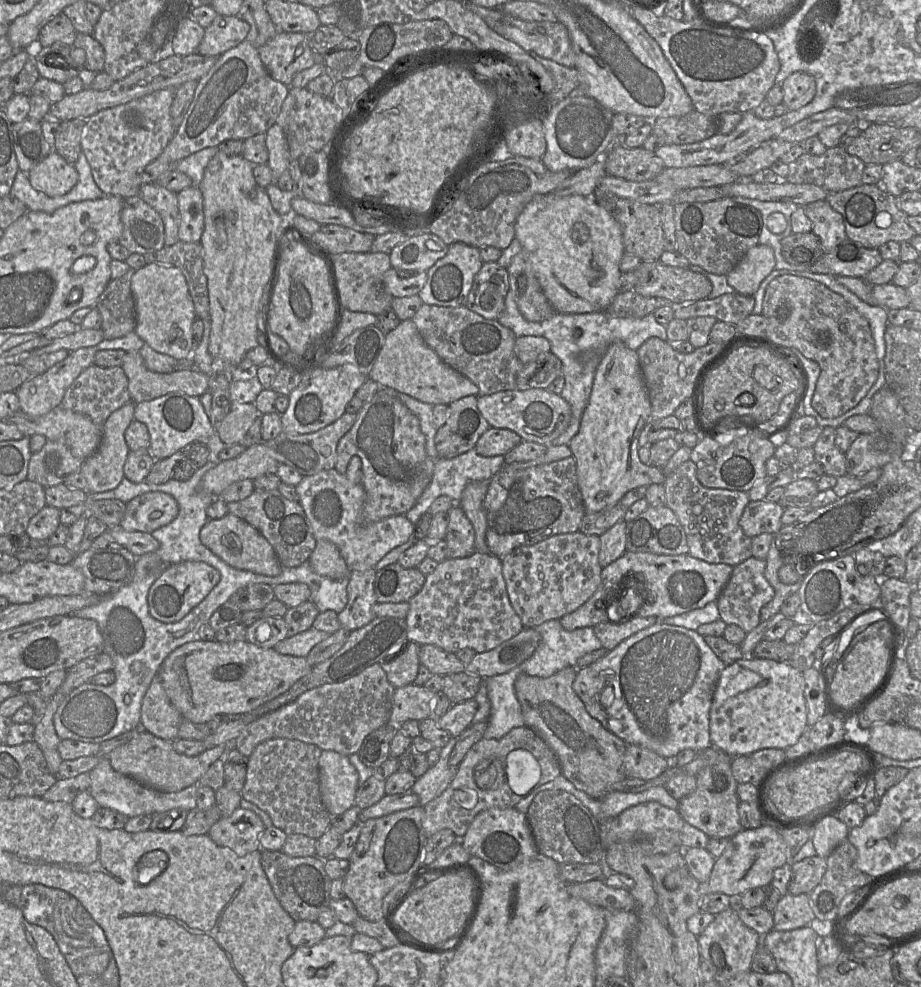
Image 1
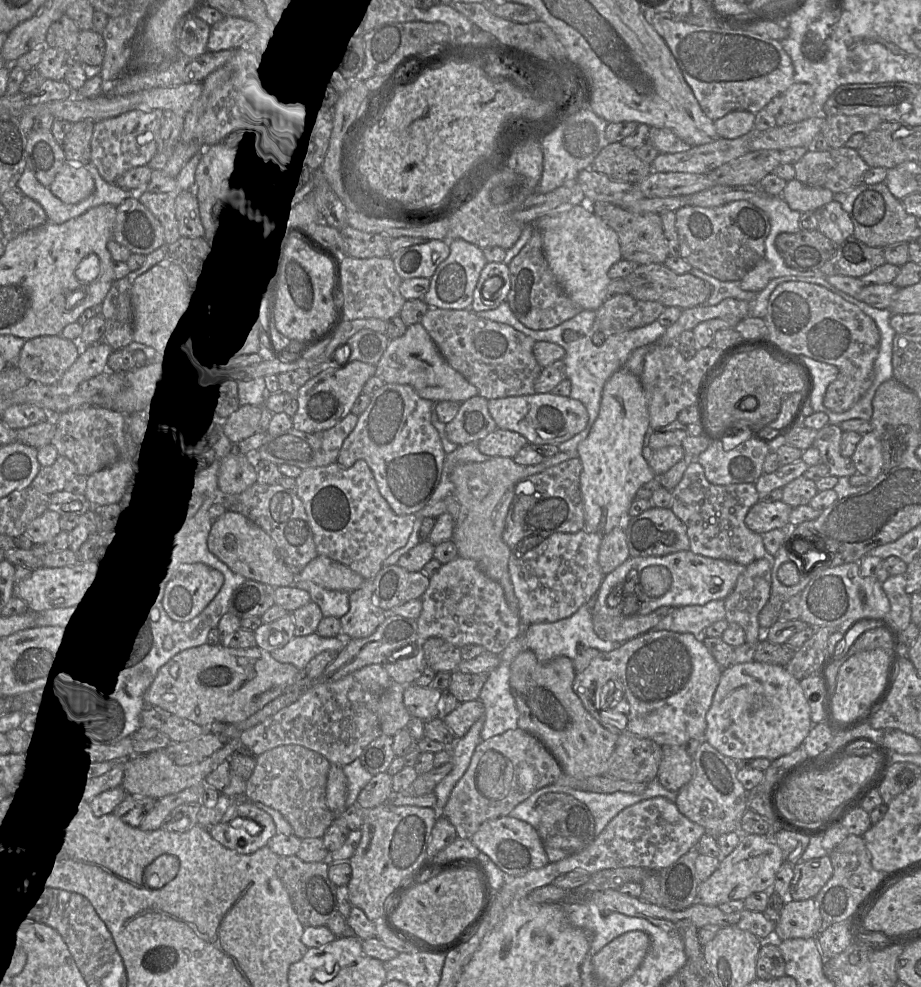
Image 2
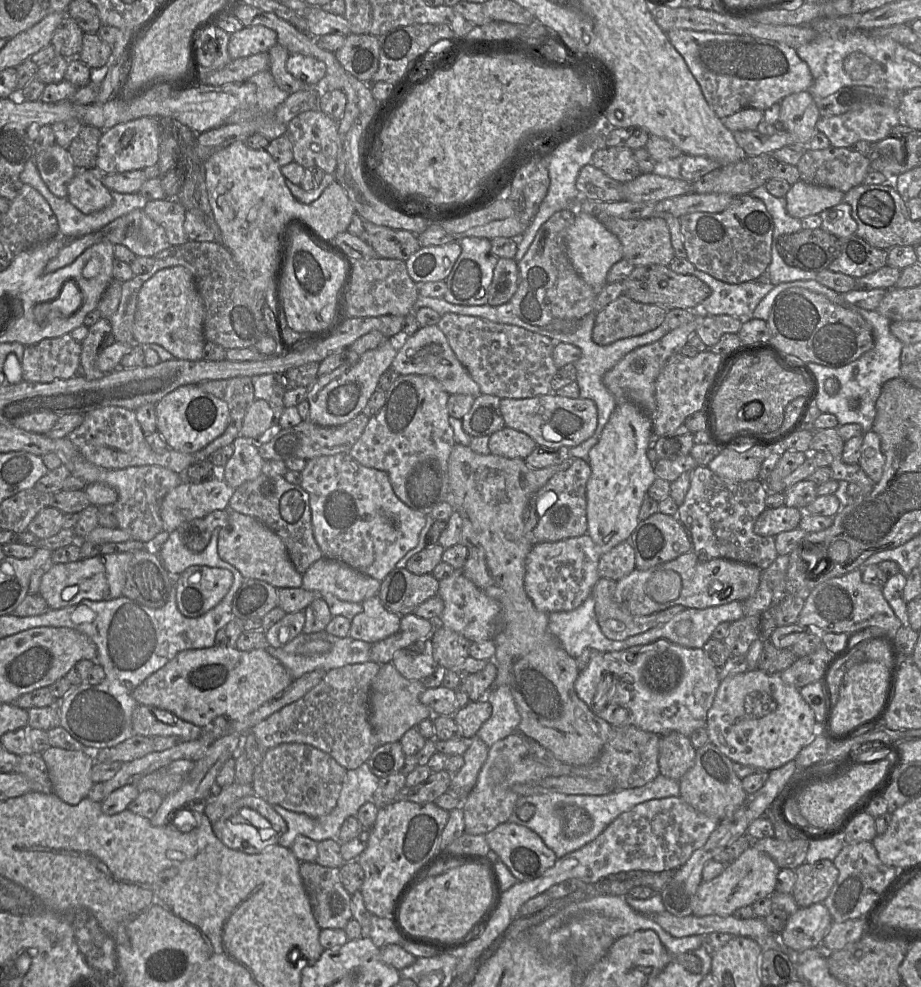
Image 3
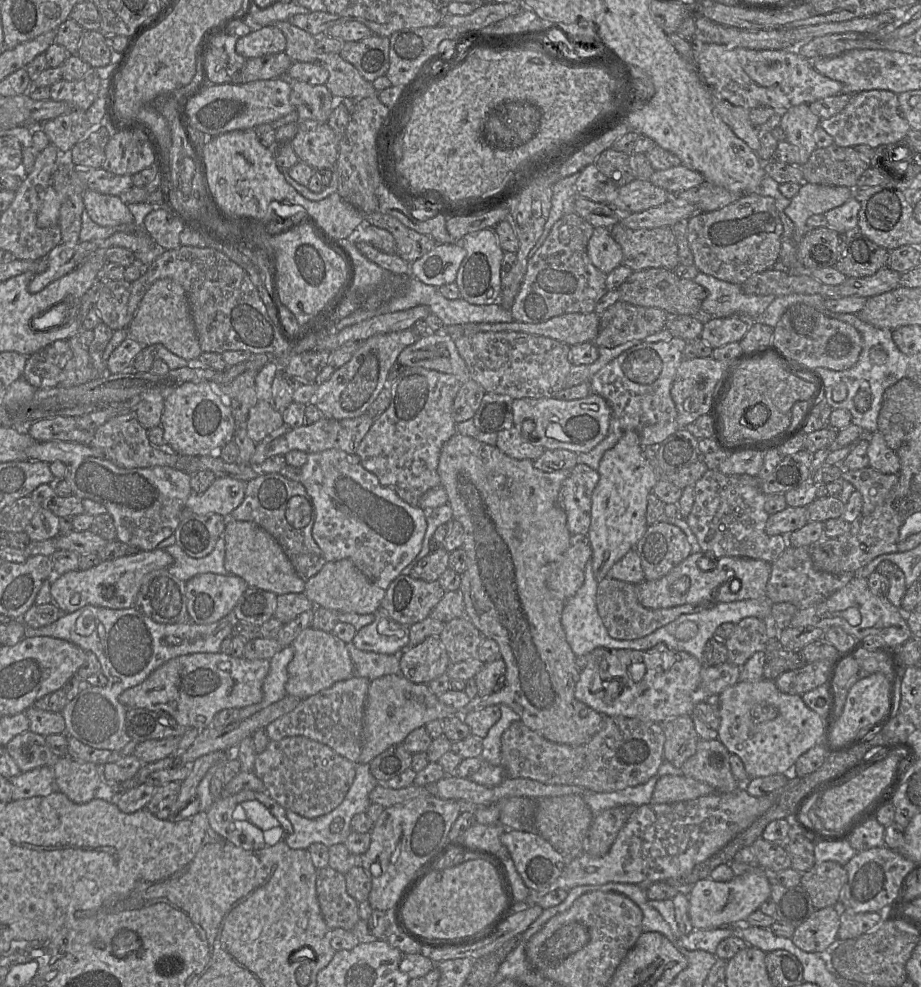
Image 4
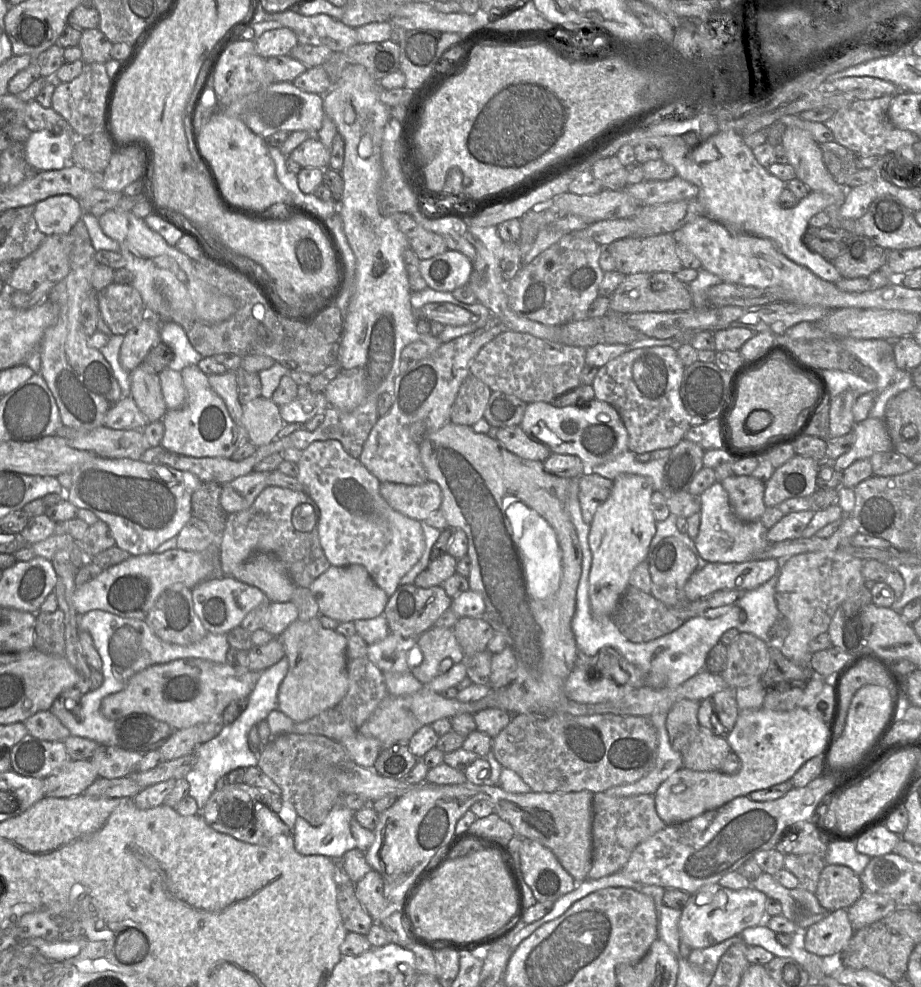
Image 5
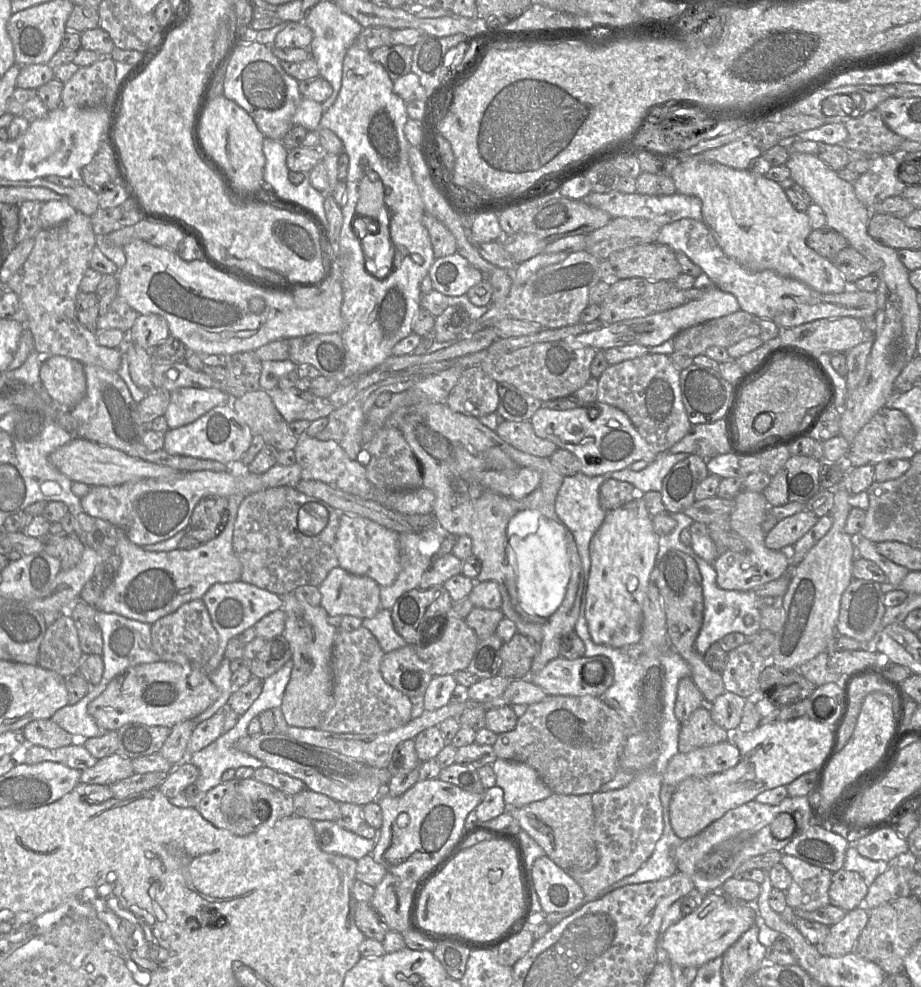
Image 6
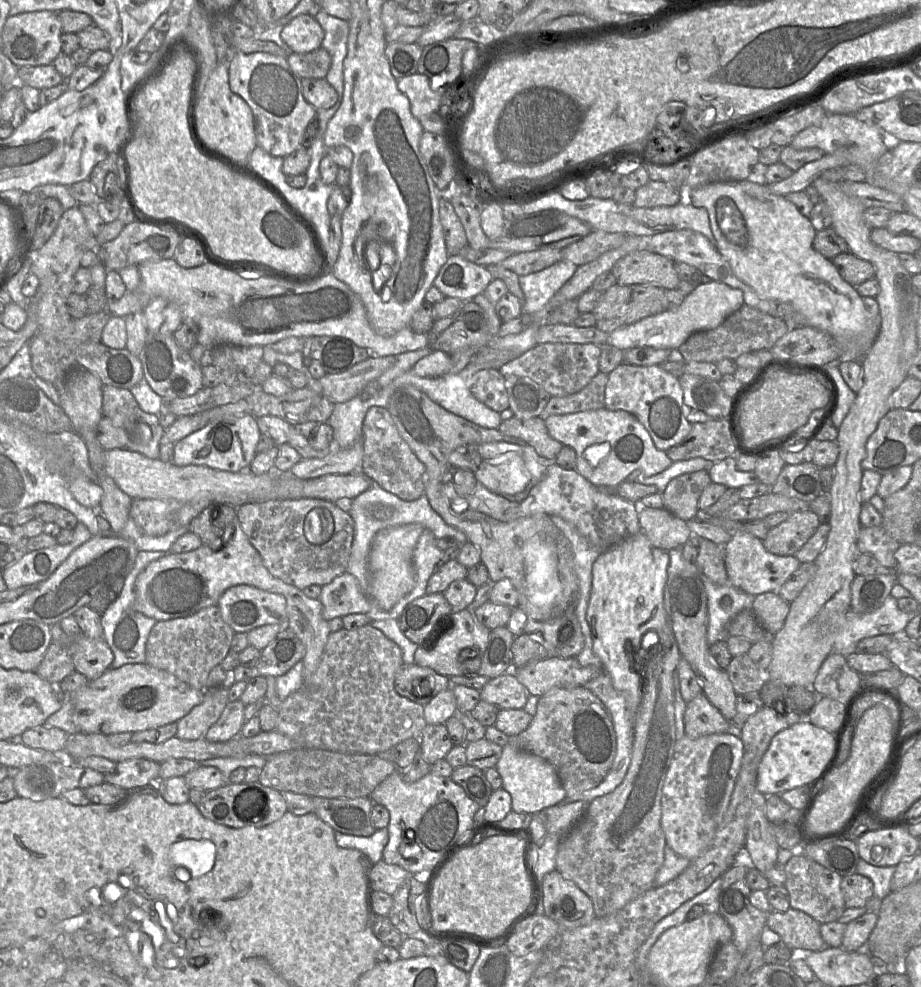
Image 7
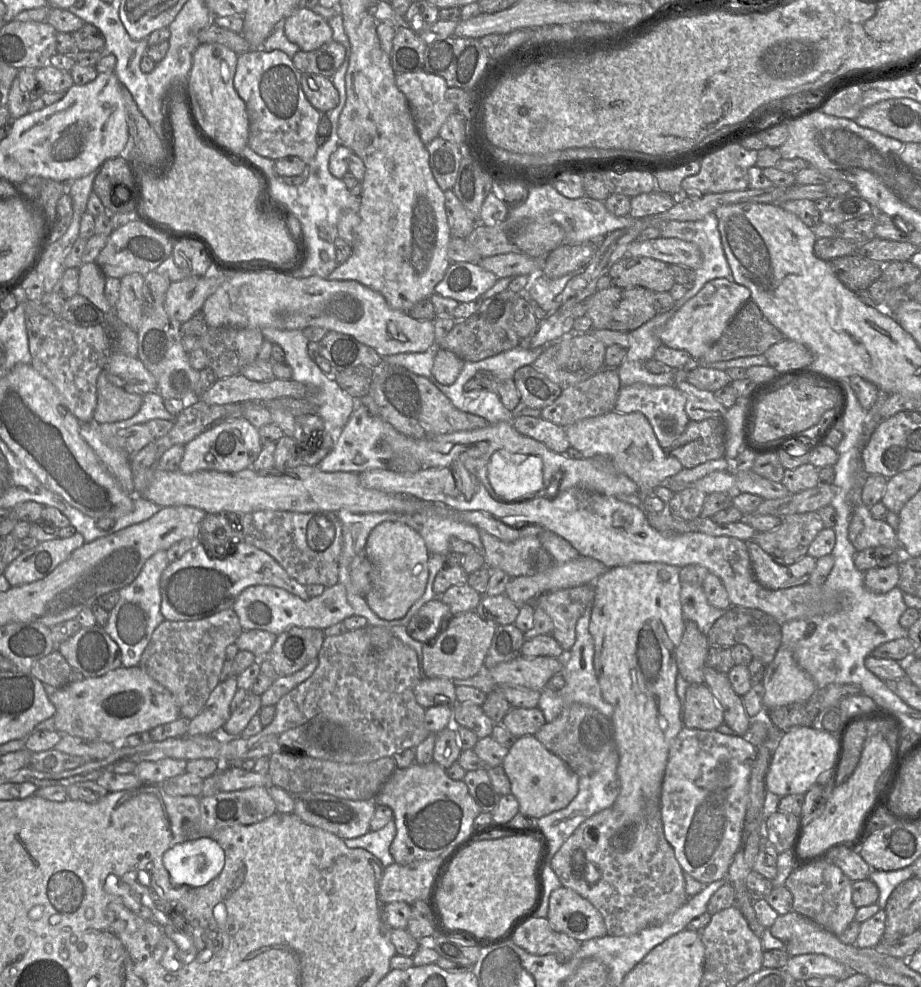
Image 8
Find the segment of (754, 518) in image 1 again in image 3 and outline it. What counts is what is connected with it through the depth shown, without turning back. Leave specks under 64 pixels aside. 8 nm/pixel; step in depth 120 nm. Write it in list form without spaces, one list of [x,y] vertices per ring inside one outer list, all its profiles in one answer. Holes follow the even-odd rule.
[[[786,505],[766,508],[755,521],[754,532],[761,536],[775,537],[781,532],[797,528],[804,513],[803,510]]]

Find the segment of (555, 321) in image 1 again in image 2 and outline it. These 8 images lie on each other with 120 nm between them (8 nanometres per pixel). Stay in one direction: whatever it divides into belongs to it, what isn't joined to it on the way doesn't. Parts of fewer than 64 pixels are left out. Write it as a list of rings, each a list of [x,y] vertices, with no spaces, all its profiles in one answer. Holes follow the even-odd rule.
[[[507,301],[503,302],[496,309],[481,311],[475,314],[491,321],[510,325],[535,341],[556,343],[565,350],[566,353],[562,361],[566,366],[567,379],[571,382],[569,397],[582,402],[589,416],[587,426],[584,430],[557,446],[560,452],[566,453],[577,452],[579,443],[588,436],[599,414],[602,390],[606,381],[616,371],[624,367],[627,358],[635,349],[644,345],[655,344],[666,330],[666,328],[656,320],[646,326],[611,335],[606,338],[601,345],[595,345],[592,342],[592,336],[594,335],[593,323],[596,317],[596,312],[594,310],[583,310],[558,326],[544,330],[532,330],[524,326],[515,317]],[[566,330],[575,332],[575,340],[564,341],[563,334]]]

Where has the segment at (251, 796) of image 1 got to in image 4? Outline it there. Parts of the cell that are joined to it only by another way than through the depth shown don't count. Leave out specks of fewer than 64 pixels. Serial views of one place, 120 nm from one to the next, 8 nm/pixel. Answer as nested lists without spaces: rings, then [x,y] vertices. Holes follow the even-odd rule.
[[[303,736],[270,741],[254,764],[254,773],[263,782],[266,794],[285,809],[309,819],[328,814],[342,803],[355,772],[355,763],[329,746]]]

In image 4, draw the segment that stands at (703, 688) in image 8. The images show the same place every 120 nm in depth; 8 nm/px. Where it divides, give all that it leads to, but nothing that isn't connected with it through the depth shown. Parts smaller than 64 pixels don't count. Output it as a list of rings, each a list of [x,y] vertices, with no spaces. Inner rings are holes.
[[[699,739],[695,754],[680,769],[684,776],[710,785],[715,792],[730,793],[742,785],[732,774],[730,754],[718,739]]]

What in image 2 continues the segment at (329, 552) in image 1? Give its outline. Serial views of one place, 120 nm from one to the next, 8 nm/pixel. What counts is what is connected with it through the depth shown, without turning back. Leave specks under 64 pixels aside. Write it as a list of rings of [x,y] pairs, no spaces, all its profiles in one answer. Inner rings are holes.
[[[318,555],[299,574],[301,580],[311,581],[328,590],[352,592],[365,579],[349,567],[326,556]]]

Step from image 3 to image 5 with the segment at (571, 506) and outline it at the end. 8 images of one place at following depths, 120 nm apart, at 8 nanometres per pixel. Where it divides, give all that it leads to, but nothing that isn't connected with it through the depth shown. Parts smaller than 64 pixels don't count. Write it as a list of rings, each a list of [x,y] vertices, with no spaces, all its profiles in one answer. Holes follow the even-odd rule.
[[[583,474],[579,477],[579,503],[583,520],[591,524],[597,509],[610,496],[613,480],[597,474]]]

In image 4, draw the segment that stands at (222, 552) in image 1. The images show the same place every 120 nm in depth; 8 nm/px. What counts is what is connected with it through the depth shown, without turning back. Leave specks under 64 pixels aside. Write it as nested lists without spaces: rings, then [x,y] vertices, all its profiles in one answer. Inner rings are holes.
[[[226,519],[223,538],[225,541],[224,565],[229,575],[239,576],[248,587],[270,591],[277,596],[304,592],[305,581],[297,575],[278,542],[260,526],[248,521]]]

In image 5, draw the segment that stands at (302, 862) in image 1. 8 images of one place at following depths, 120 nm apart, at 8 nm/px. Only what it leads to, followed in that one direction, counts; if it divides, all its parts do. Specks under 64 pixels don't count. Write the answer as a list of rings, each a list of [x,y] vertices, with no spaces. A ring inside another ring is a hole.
[[[355,884],[338,886],[337,904],[345,928],[366,936],[374,922],[358,900]]]

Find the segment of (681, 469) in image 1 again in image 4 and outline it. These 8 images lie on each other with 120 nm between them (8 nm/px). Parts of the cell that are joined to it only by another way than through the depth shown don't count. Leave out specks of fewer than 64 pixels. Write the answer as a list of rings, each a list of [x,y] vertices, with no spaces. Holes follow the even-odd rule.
[[[709,470],[694,485],[694,503],[686,522],[697,538],[698,544],[705,554],[714,558],[734,557],[762,560],[772,564],[788,547],[786,536],[769,536],[765,525],[769,515],[764,509],[766,495],[759,487],[743,483],[738,475],[725,475],[718,470]]]

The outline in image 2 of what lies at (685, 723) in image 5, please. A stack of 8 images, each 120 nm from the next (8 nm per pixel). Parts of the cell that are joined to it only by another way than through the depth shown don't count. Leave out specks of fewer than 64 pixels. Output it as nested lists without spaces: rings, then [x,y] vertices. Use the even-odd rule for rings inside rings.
[[[662,746],[657,780],[664,788],[678,792],[691,780],[692,774],[693,757],[687,753],[685,746]]]

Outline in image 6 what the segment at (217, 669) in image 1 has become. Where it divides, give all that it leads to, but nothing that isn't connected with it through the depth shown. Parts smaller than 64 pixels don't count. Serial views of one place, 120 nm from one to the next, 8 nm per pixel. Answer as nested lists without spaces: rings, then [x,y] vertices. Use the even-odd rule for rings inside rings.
[[[158,661],[134,666],[114,678],[106,689],[88,704],[88,713],[103,732],[117,731],[127,723],[166,726],[197,717],[218,698],[218,690],[204,669]]]

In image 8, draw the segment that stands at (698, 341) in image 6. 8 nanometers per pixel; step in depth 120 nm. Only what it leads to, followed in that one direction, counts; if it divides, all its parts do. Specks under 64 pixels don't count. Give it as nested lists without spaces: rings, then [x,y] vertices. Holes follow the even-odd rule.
[[[749,300],[738,310],[721,337],[710,346],[702,360],[697,362],[713,363],[762,355],[769,347],[783,339],[784,335],[765,318],[759,307]]]

